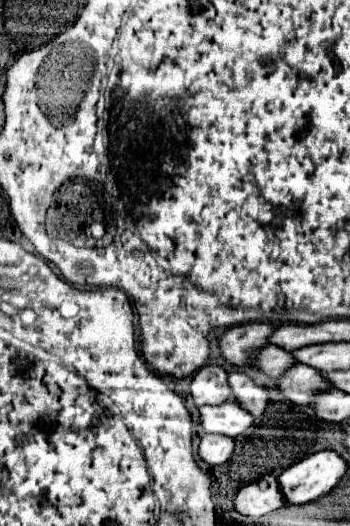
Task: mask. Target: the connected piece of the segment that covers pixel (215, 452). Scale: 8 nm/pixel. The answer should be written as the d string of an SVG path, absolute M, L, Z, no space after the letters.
M205 434L199 444L199 456L209 464L223 464L233 454L235 442L229 436L217 436L217 434Z

